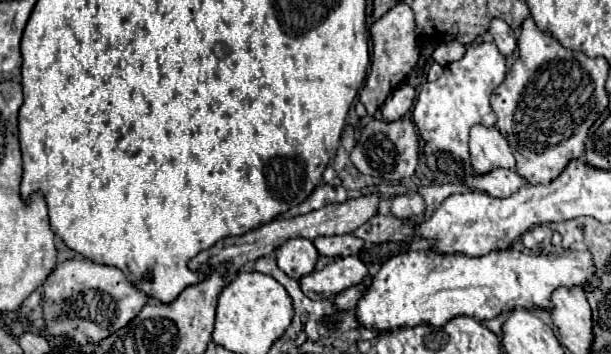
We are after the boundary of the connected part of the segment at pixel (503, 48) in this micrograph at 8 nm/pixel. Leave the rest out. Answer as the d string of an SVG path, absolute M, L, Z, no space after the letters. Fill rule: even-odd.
M499 18L491 20L489 32L493 34L495 44L497 44L497 48L499 48L499 52L501 52L503 56L511 56L511 54L515 52L515 48L517 48L515 34L513 34L513 30L511 30L503 20L499 20Z

